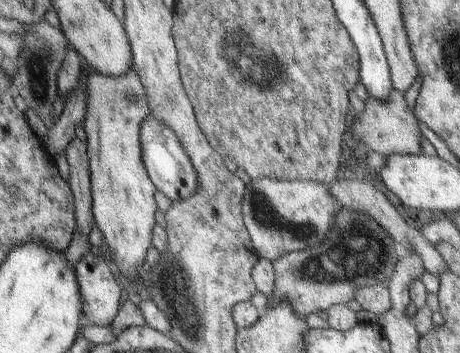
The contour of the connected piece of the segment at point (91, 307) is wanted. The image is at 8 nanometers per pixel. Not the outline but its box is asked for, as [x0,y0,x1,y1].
[74,250,120,325]

